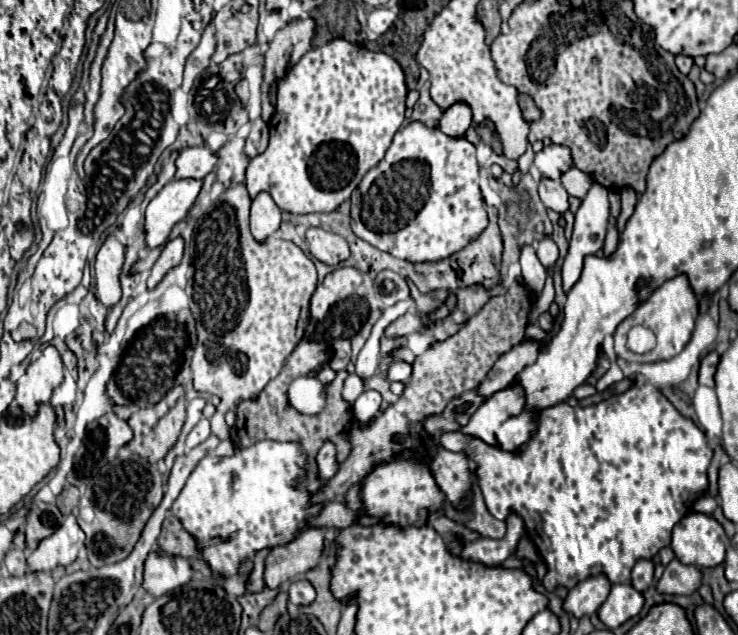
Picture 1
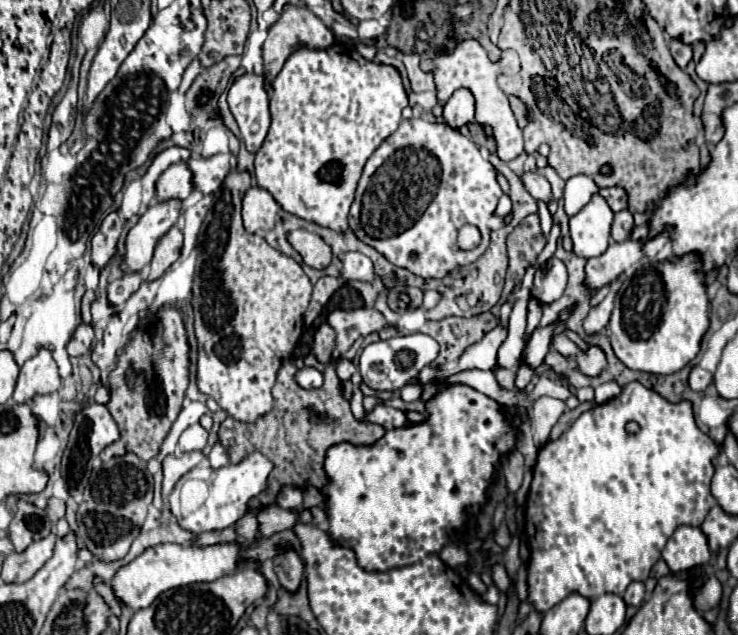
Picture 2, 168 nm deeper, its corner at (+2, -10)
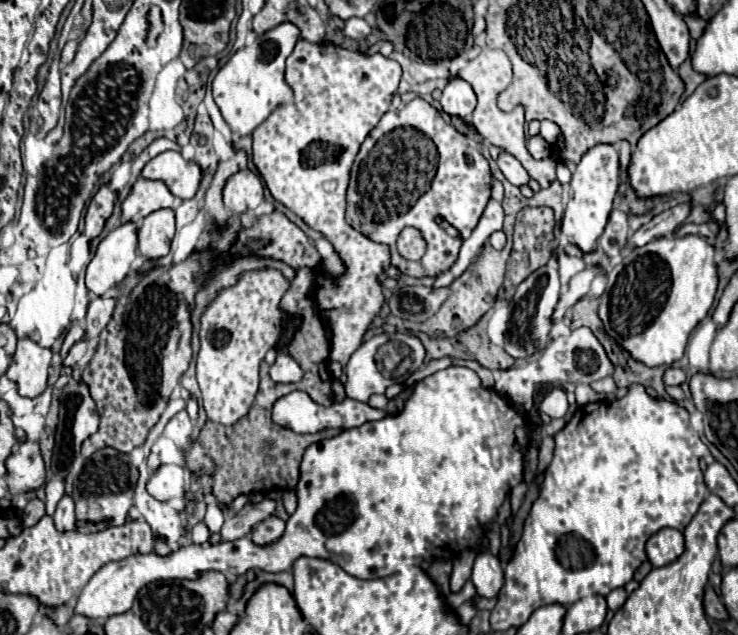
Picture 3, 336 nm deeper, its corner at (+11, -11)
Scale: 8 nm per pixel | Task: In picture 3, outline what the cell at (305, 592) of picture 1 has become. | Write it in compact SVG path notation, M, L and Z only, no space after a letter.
M271 515L269 519L265 519L265 521L261 521L259 525L253 527L251 539L257 545L269 545L269 543L277 541L283 535L283 531L285 531L285 521Z

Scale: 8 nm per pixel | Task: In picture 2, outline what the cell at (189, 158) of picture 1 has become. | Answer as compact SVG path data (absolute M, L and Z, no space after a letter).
M178 162L170 166L170 170L166 170L156 182L156 194L160 202L170 198L184 200L192 192L194 192L194 174L190 174L190 168L186 166L186 162Z

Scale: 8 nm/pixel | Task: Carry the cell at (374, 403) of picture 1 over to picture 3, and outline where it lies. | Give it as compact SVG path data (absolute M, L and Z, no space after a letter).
M383 333L375 335L369 341L365 341L349 359L345 373L347 373L347 383L345 383L345 393L347 397L355 401L367 401L375 393L385 393L389 385L393 385L393 379L385 379L379 369L375 367L375 351L385 345L387 341L407 341L411 349L423 349L421 341L417 337L409 337L405 333L395 333L393 337Z

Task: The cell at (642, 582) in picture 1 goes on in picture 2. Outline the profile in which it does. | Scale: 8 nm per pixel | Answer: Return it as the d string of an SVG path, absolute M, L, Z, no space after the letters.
M632 582L632 584L626 588L624 602L626 602L628 606L640 606L640 604L644 602L644 582Z

